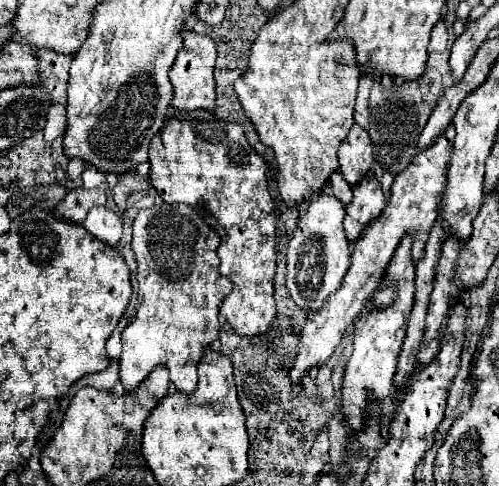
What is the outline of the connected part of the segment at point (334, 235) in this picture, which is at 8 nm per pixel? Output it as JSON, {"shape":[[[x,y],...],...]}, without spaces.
{"shape":[[[319,194],[313,202],[307,204],[305,212],[299,216],[295,234],[287,248],[287,290],[297,304],[297,308],[305,314],[319,312],[327,302],[329,294],[333,294],[341,282],[345,272],[349,270],[349,240],[343,234],[343,216],[345,206],[327,194]]]}

